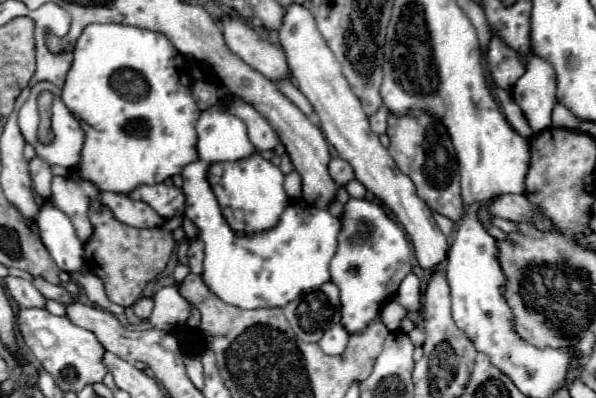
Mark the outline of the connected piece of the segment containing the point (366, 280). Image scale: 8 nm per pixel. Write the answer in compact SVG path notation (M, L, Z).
M350 198L342 210L342 230L338 248L330 262L330 280L340 290L340 324L348 334L362 334L380 314L384 304L394 298L400 282L412 272L412 248L404 230L388 218L378 202Z

